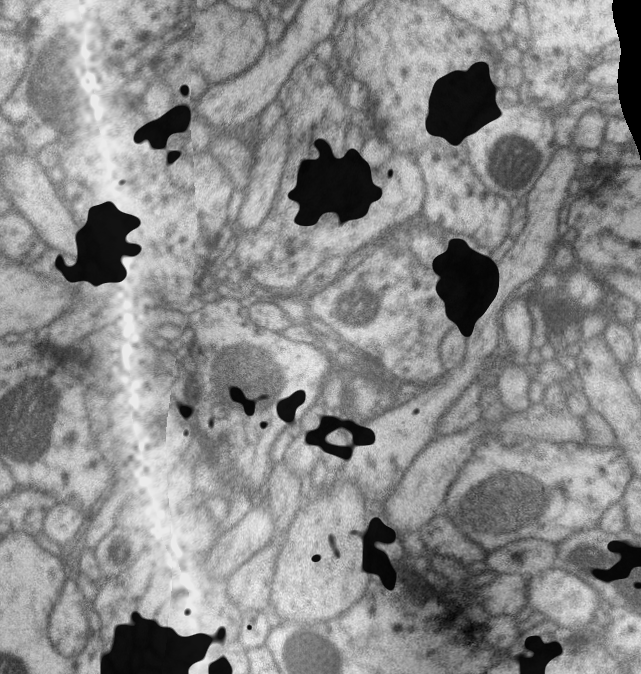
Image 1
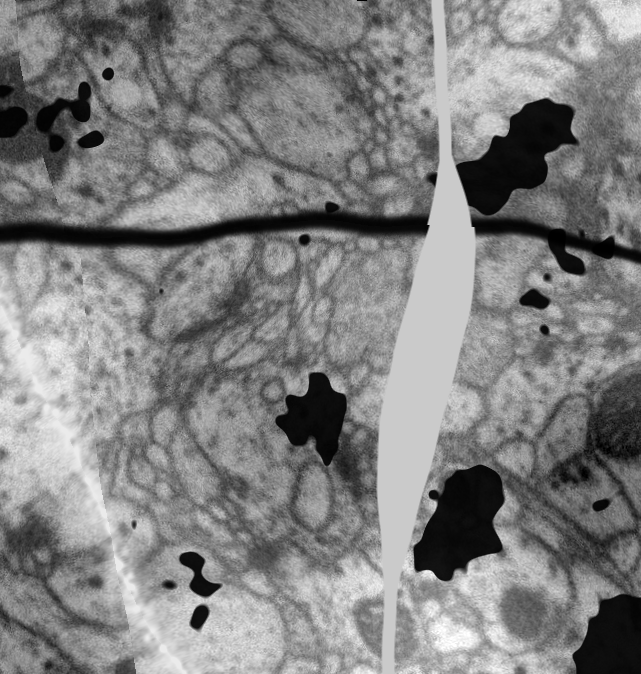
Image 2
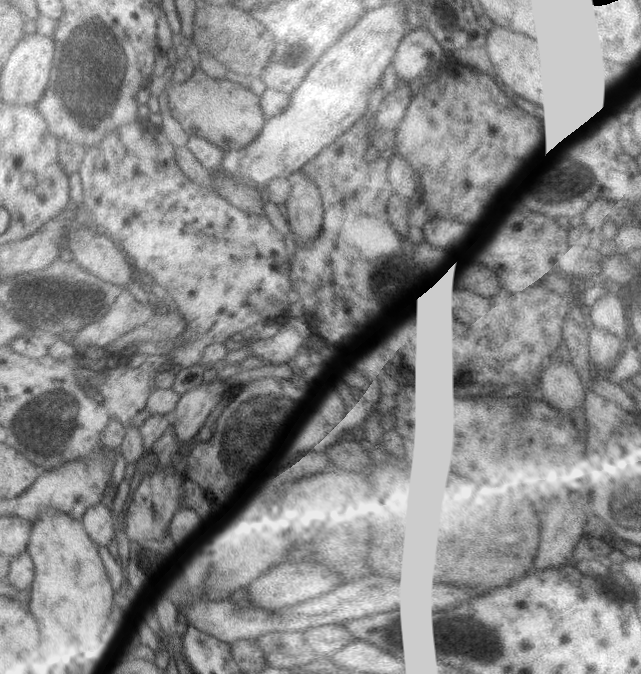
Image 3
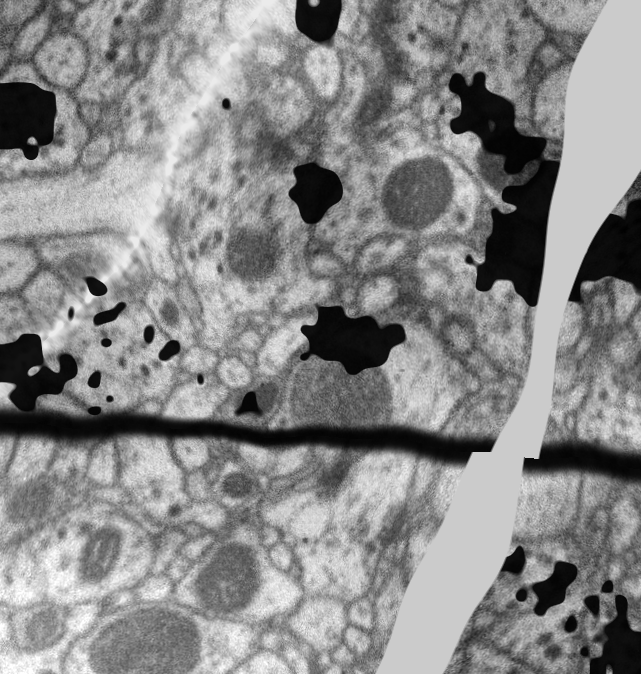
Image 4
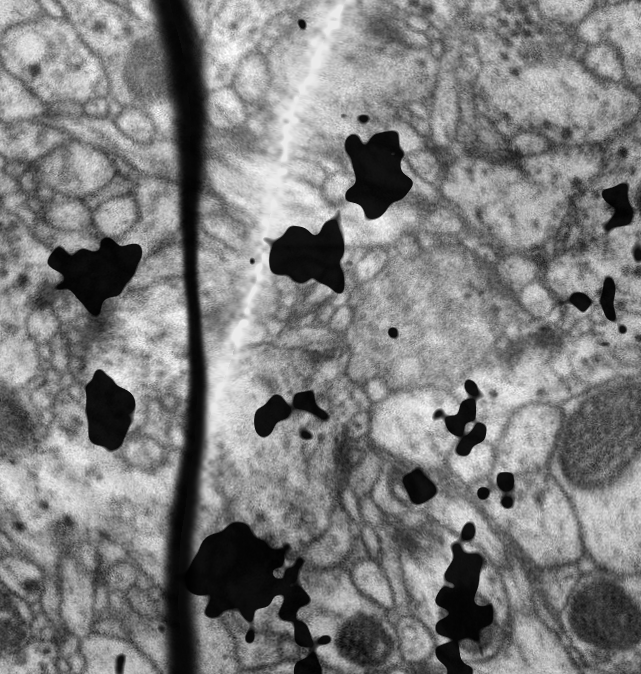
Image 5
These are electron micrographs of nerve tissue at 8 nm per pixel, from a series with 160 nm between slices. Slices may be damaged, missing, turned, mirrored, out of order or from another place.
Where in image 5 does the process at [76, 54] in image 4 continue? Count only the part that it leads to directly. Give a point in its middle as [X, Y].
[562, 2]

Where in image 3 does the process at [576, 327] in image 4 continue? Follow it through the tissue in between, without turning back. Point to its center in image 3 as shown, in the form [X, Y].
[474, 311]

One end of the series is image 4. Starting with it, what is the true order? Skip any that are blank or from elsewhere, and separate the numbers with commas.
4, 3, 1, 2, 5

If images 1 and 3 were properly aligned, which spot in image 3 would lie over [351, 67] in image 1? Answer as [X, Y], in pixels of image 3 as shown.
[392, 156]

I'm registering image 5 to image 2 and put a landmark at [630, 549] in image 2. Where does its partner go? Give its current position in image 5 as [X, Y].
[572, 569]

